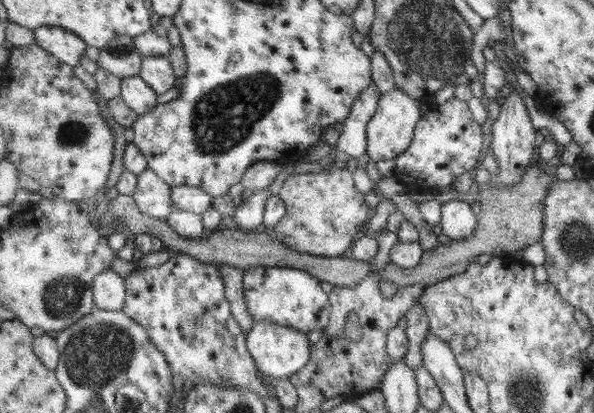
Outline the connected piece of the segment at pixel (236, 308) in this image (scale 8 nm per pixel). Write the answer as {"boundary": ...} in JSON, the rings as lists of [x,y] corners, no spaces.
{"boundary":[[[216,265],[224,281],[224,294],[230,305],[232,317],[238,322],[244,334],[255,323],[252,315],[248,313],[248,307],[243,293],[243,270],[235,266]]]}

